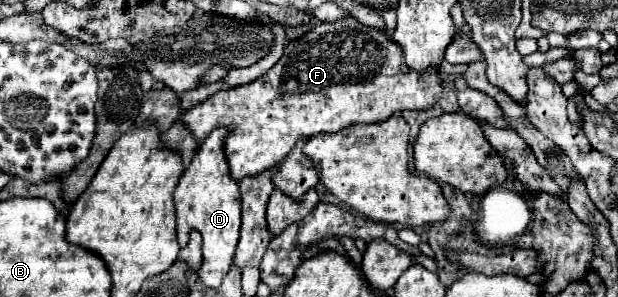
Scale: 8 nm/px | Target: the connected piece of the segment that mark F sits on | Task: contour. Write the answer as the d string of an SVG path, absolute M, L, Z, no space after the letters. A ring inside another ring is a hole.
M344 19L322 23L298 41L290 41L284 47L280 61L266 75L248 85L218 91L204 103L188 109L188 113L182 113L180 121L190 129L196 145L200 145L200 141L206 139L216 127L228 127L228 137L224 139L224 155L230 167L230 177L240 181L282 161L282 157L290 153L298 139L306 139L318 133L338 133L352 125L380 123L404 109L430 109L440 95L442 79L438 77L436 69L410 69L402 61L402 49L398 49L398 45L394 45L394 41L390 41L382 31L366 27L356 19Z

